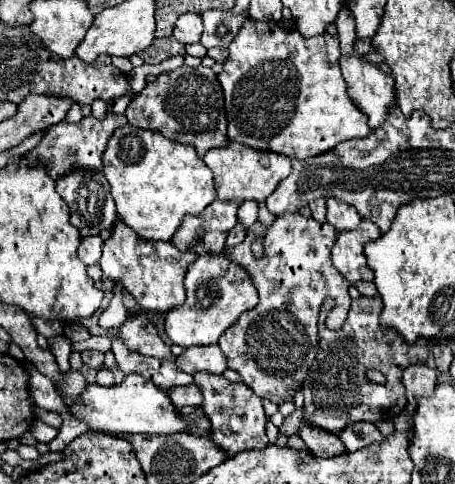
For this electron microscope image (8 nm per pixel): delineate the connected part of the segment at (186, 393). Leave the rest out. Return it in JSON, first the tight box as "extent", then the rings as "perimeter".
{"extent":[167,383,203,411],"perimeter":[[[191,383],[191,385],[187,385],[187,387],[173,387],[173,389],[167,391],[167,395],[171,397],[171,401],[173,401],[173,405],[175,405],[177,411],[179,411],[181,407],[185,407],[185,405],[201,407],[201,403],[203,403],[201,391],[197,389],[195,383]]]}

